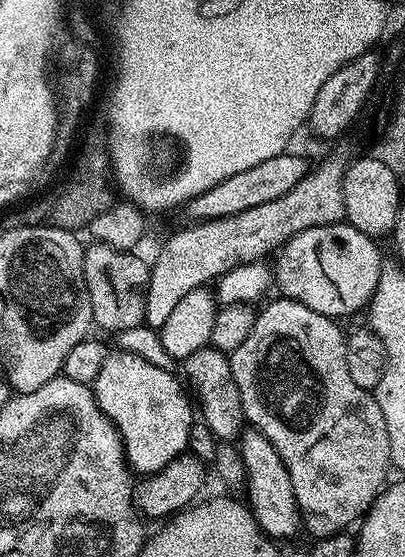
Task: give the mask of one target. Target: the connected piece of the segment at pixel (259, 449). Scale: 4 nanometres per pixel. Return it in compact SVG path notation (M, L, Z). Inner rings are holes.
M252 427L242 432L239 450L245 468L243 485L249 488L247 504L257 521L257 526L270 539L293 537L297 532L302 532L303 522L295 499L295 491L291 487L291 475L287 475L287 467L283 459L279 459L279 451L275 451L269 440L258 429Z

